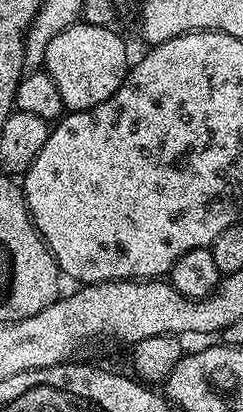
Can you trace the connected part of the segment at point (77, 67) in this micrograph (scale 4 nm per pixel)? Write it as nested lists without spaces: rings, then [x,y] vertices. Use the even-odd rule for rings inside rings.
[[[80,19],[74,25],[65,27],[65,31],[61,31],[61,35],[56,35],[49,42],[49,47],[45,47],[42,68],[53,79],[53,83],[57,83],[64,110],[97,107],[121,87],[127,77],[129,60],[127,45],[115,32],[114,28],[93,27]]]

